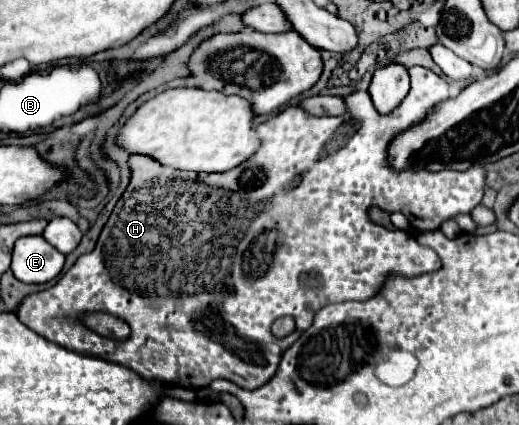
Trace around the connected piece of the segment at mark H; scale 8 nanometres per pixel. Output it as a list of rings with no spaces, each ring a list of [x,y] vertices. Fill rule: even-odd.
[[[411,67],[409,75],[411,75],[411,89],[409,89],[407,97],[401,101],[401,107],[397,107],[397,111],[393,111],[389,115],[381,115],[381,113],[375,111],[373,101],[371,101],[367,91],[355,91],[355,93],[347,95],[345,97],[345,109],[347,111],[345,111],[345,115],[339,115],[339,117],[313,117],[313,115],[307,115],[305,111],[301,111],[299,107],[281,109],[269,121],[255,127],[255,131],[259,135],[259,149],[255,151],[255,155],[251,155],[245,163],[241,163],[239,167],[235,167],[231,171],[225,171],[225,173],[197,173],[197,177],[191,181],[191,179],[187,179],[185,171],[175,171],[175,169],[169,169],[169,167],[161,167],[151,157],[145,157],[145,155],[129,157],[129,161],[127,161],[127,165],[131,169],[129,185],[123,193],[123,197],[117,201],[109,221],[105,223],[95,249],[91,253],[81,255],[77,259],[77,263],[57,281],[57,285],[25,297],[19,305],[17,317],[21,319],[21,323],[25,323],[29,329],[37,331],[41,337],[45,337],[49,341],[53,341],[53,343],[57,343],[57,345],[61,345],[69,351],[77,351],[81,355],[93,355],[93,357],[101,357],[105,361],[129,367],[129,369],[137,371],[137,375],[141,375],[141,379],[159,381],[159,383],[165,383],[165,385],[181,385],[181,387],[203,389],[211,383],[211,377],[217,377],[217,379],[229,379],[235,385],[239,385],[241,389],[249,389],[249,391],[259,389],[261,385],[265,385],[275,375],[277,365],[281,361],[281,353],[285,349],[289,349],[305,329],[311,327],[313,317],[321,307],[325,307],[329,303],[341,303],[341,301],[371,299],[371,295],[379,293],[381,287],[385,285],[387,277],[391,277],[391,275],[417,277],[417,275],[433,273],[433,271],[441,269],[441,259],[431,247],[425,247],[425,245],[417,243],[417,239],[407,231],[387,231],[385,227],[375,225],[367,215],[369,207],[379,207],[387,213],[401,211],[403,215],[407,215],[409,223],[417,231],[435,231],[435,229],[441,227],[443,221],[447,221],[447,219],[451,219],[453,215],[459,215],[459,213],[471,213],[471,209],[481,203],[483,185],[485,185],[485,170],[481,163],[473,163],[469,167],[473,167],[473,169],[469,169],[469,173],[459,173],[463,171],[449,171],[449,169],[439,171],[439,173],[431,173],[431,171],[401,171],[401,173],[397,173],[389,167],[389,163],[387,163],[387,145],[391,143],[391,139],[397,133],[401,133],[405,127],[411,127],[413,123],[421,121],[433,109],[433,105],[437,105],[439,101],[449,97],[447,81],[441,79],[439,75],[435,75],[431,69]],[[87,311],[103,311],[103,313],[109,313],[109,315],[115,315],[115,317],[123,319],[131,327],[131,337],[125,339],[125,341],[101,339],[97,333],[89,331],[87,327],[83,327],[77,321],[81,317],[81,313],[87,313]],[[283,315],[291,315],[297,323],[297,329],[289,337],[277,339],[271,333],[271,323],[275,321],[275,317],[283,317]]]

